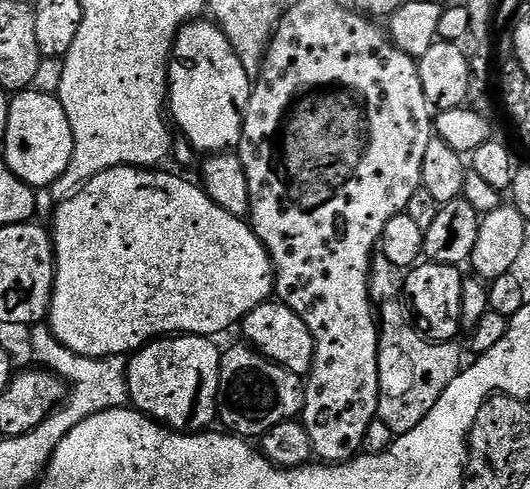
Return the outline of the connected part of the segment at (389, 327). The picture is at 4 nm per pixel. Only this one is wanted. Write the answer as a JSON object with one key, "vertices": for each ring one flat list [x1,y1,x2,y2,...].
{"vertices":[[375,255,370,266,370,295,376,298,376,319,380,325,378,333,378,415,377,419,388,426,388,430,394,432,395,437,400,437,406,432,411,432,436,406,436,402,448,390,448,386,458,377,459,372,464,367,462,360,462,348,458,342,435,342,422,335,417,327,412,323,411,313,407,305,394,304,404,292,404,272,403,269,392,266,388,258,382,255]]}

